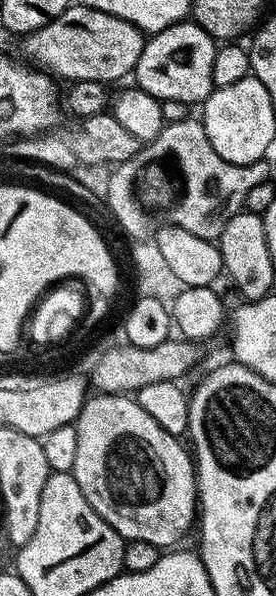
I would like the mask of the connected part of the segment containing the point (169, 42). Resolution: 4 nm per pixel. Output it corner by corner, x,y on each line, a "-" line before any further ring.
193,19
178,21
147,40
144,51
132,74
137,88
156,100
179,101
194,107
206,100
215,87
212,83
212,59
216,59
218,45
208,31

